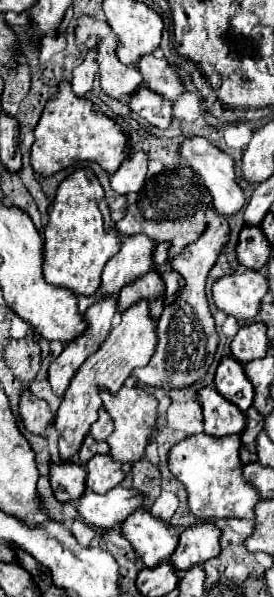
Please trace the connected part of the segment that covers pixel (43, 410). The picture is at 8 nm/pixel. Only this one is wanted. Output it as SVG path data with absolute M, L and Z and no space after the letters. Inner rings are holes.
M25 391L21 395L19 413L21 413L25 429L29 433L35 433L35 435L43 435L45 429L47 429L47 425L53 419L49 403L43 401L43 399L39 399L39 397L35 397L31 391Z

